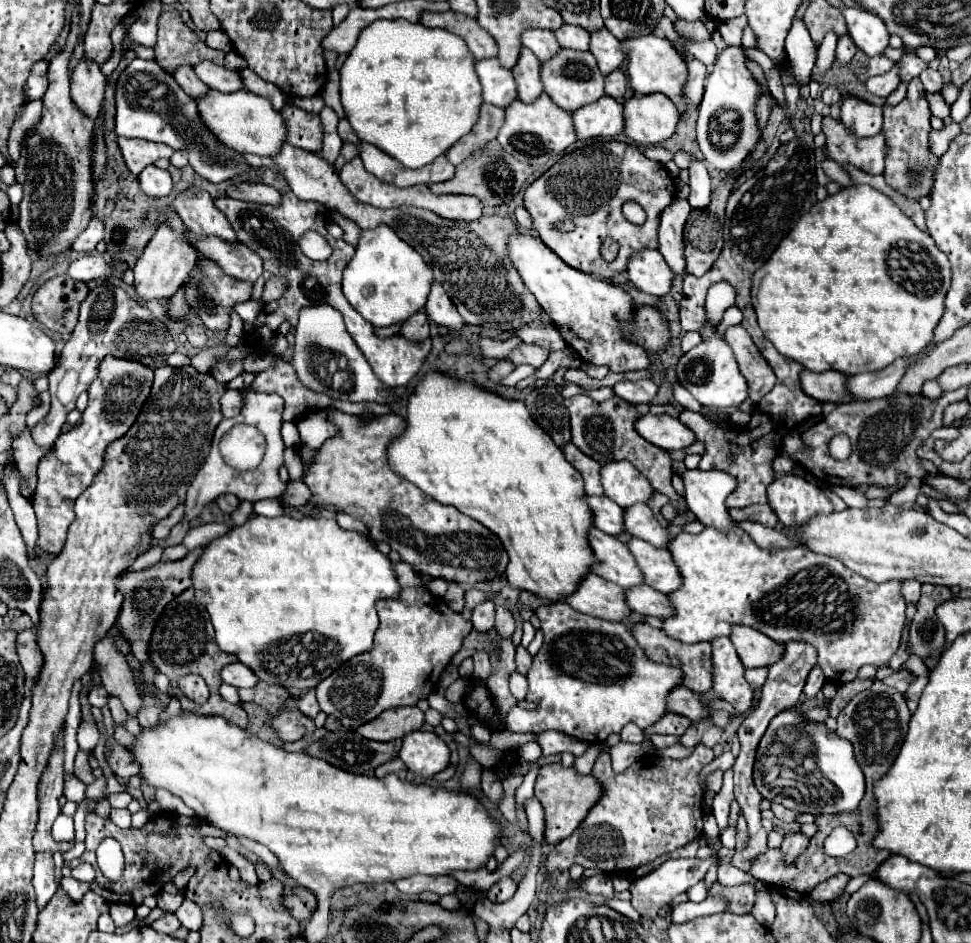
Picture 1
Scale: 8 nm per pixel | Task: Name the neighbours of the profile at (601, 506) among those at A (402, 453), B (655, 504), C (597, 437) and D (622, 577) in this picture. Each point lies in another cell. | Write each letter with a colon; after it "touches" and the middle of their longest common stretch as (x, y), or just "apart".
A: touches (590, 510)
B: apart
C: apart
D: touches (605, 532)

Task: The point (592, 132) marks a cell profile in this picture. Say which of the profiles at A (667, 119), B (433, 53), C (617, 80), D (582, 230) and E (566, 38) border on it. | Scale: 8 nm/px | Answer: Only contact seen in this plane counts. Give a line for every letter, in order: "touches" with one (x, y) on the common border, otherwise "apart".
A: touches (623, 117)
B: apart
C: touches (613, 97)
D: touches (607, 138)
E: apart

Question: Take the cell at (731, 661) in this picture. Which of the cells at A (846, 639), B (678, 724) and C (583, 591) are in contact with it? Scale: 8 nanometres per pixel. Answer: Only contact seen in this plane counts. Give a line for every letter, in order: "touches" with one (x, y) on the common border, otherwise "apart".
A: touches (719, 636)
B: apart
C: apart

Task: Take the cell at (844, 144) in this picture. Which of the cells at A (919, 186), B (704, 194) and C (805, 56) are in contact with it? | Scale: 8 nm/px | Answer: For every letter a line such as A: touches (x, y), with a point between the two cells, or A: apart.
A: touches (886, 150)
B: apart
C: apart

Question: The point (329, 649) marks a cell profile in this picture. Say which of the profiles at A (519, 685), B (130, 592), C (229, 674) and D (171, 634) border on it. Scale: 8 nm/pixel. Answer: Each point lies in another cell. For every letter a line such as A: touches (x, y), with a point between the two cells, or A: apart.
A: apart
B: touches (194, 566)
C: touches (250, 669)
D: touches (212, 625)

